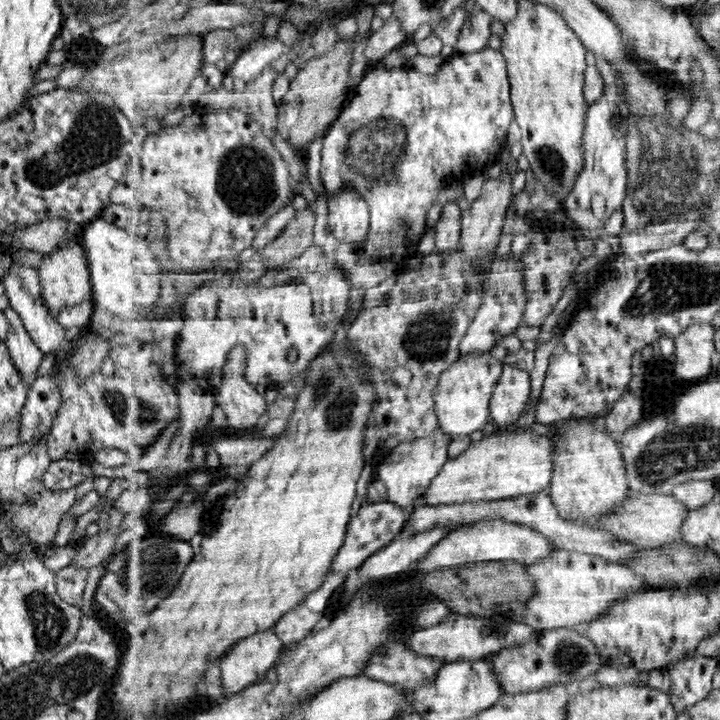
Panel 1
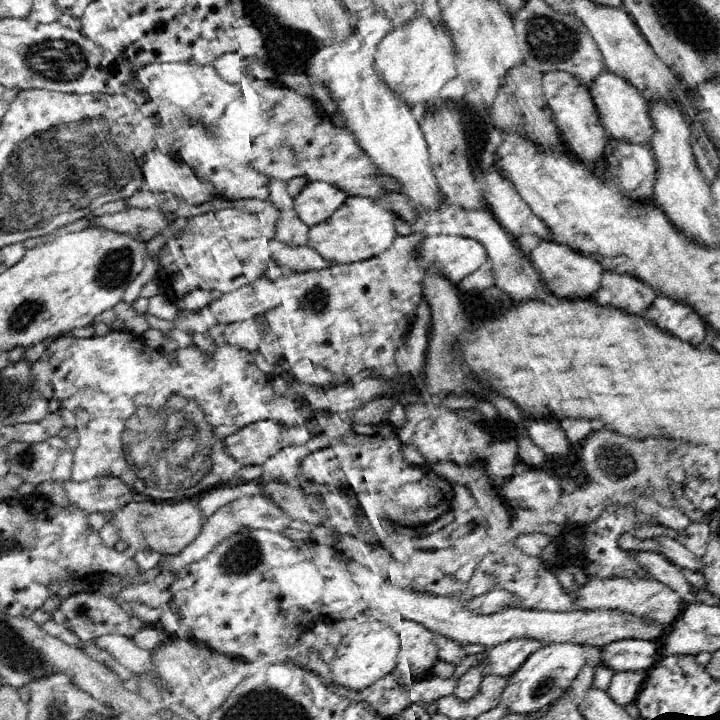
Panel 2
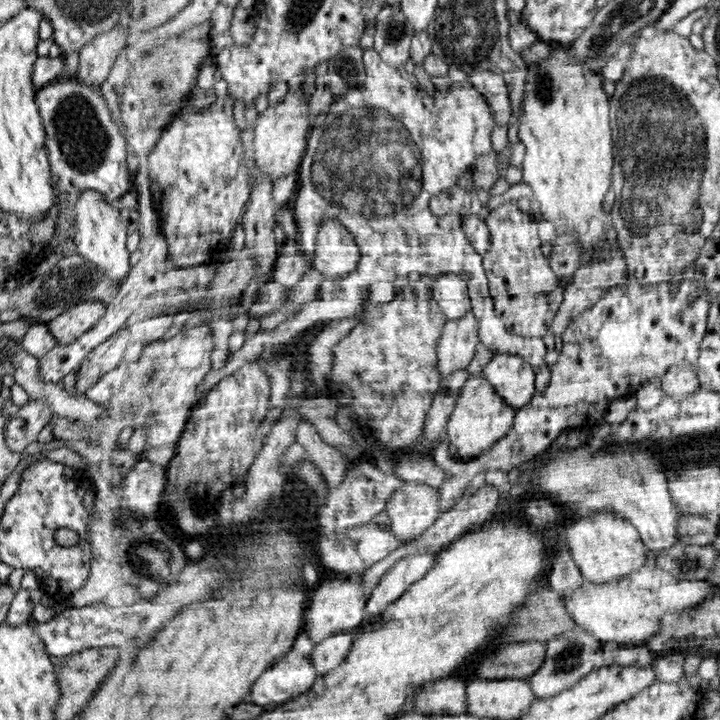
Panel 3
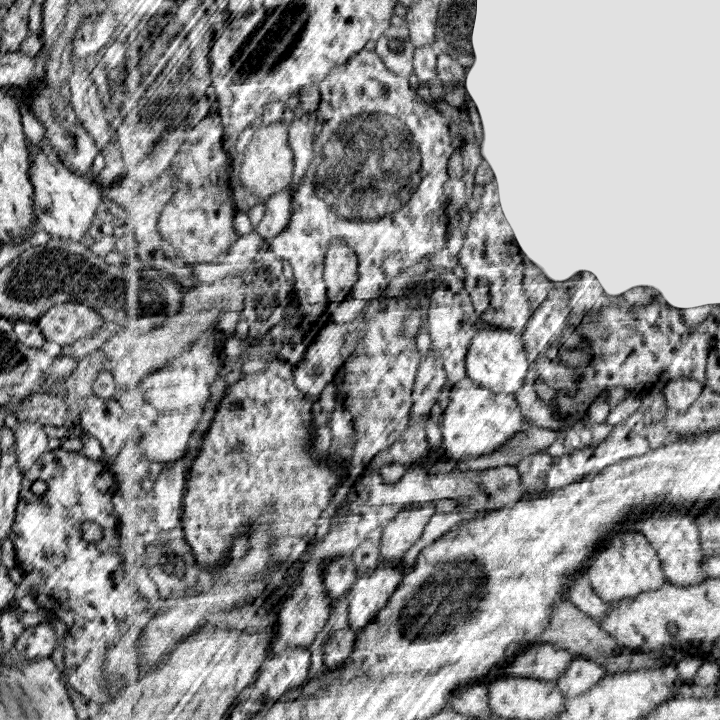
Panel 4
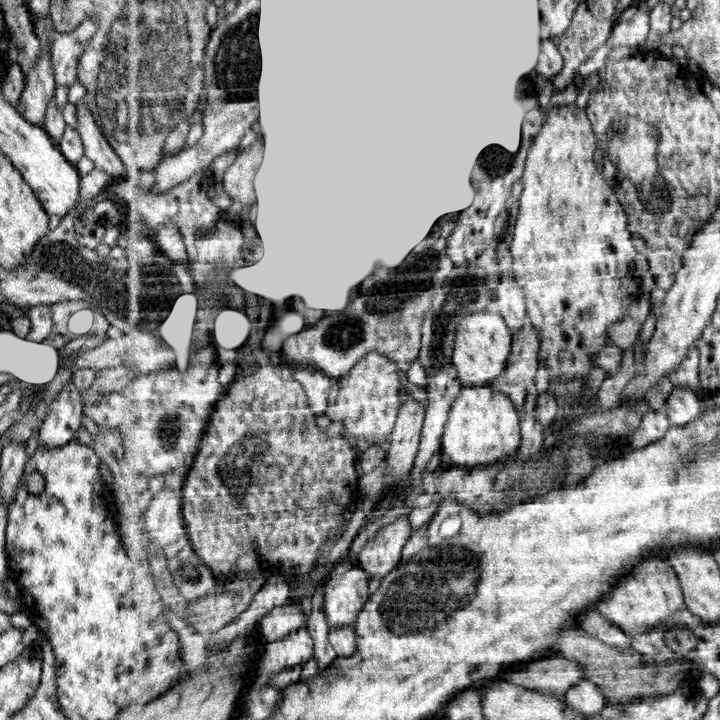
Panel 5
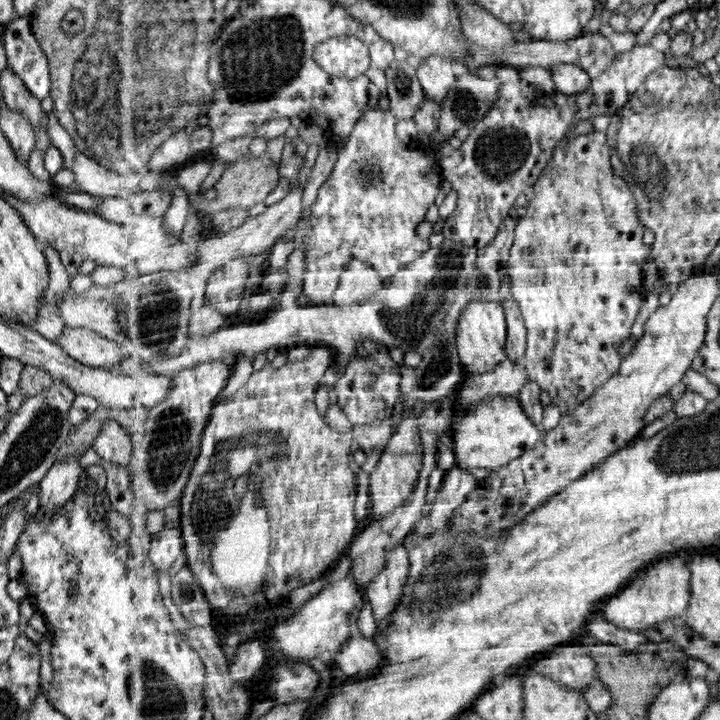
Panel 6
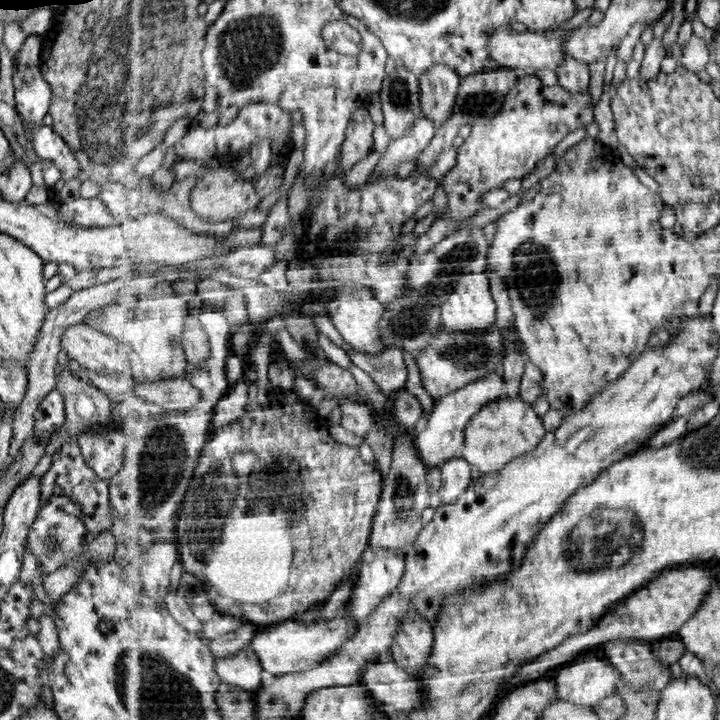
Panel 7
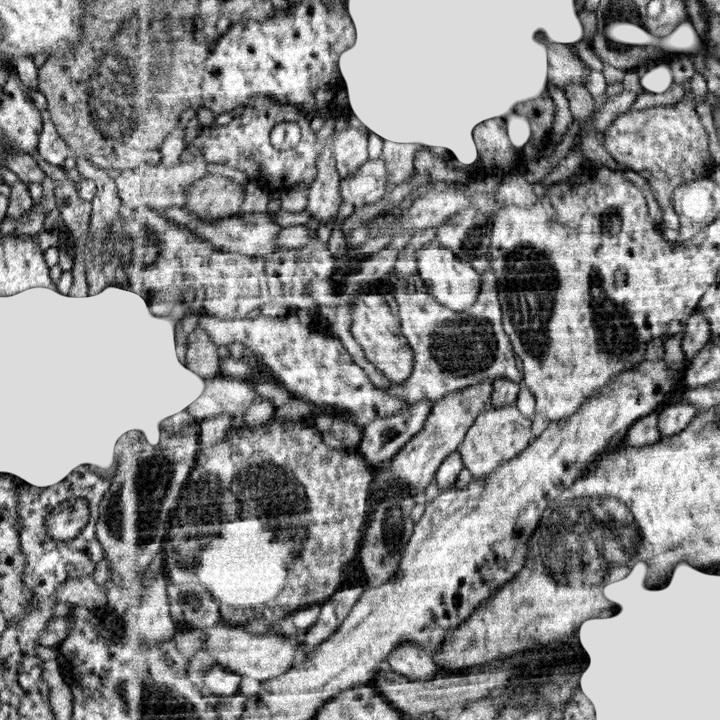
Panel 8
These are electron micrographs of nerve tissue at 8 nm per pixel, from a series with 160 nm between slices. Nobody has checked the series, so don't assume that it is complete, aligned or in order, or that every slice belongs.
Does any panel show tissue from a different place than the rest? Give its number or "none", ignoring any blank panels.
none

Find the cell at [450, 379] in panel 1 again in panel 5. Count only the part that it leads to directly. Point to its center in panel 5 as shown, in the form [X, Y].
[484, 426]

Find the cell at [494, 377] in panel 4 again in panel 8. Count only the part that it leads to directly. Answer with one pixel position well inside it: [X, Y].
[454, 284]

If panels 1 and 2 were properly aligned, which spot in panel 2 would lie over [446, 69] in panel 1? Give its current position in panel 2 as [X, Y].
[65, 407]

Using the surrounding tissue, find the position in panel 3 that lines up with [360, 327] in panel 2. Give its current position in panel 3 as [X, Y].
[380, 373]

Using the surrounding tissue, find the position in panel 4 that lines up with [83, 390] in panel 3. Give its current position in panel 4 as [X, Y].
[94, 383]

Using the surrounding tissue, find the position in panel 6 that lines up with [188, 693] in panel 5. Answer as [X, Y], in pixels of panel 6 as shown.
[179, 707]

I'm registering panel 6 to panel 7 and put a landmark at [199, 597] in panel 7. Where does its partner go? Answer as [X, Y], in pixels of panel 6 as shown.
[195, 605]

